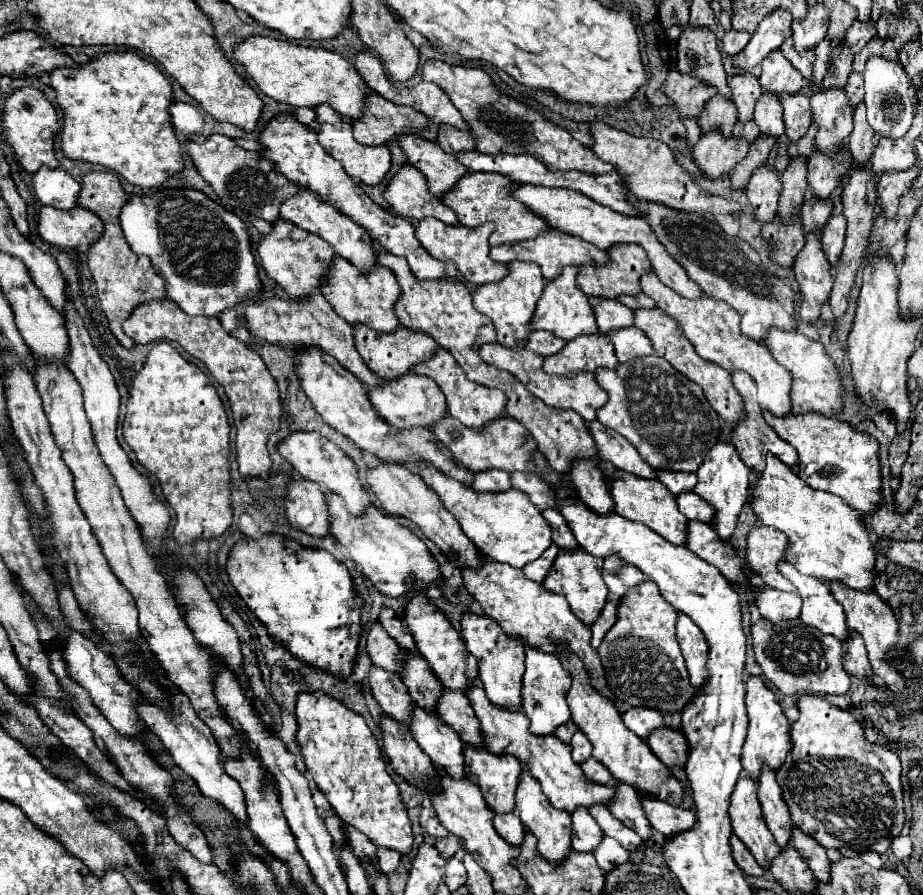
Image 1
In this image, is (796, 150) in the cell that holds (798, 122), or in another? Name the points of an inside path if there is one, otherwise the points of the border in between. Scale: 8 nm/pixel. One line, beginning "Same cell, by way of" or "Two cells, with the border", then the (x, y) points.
Two cells, with the border (792, 143), (797, 142), (801, 136), (804, 136), (813, 122)

